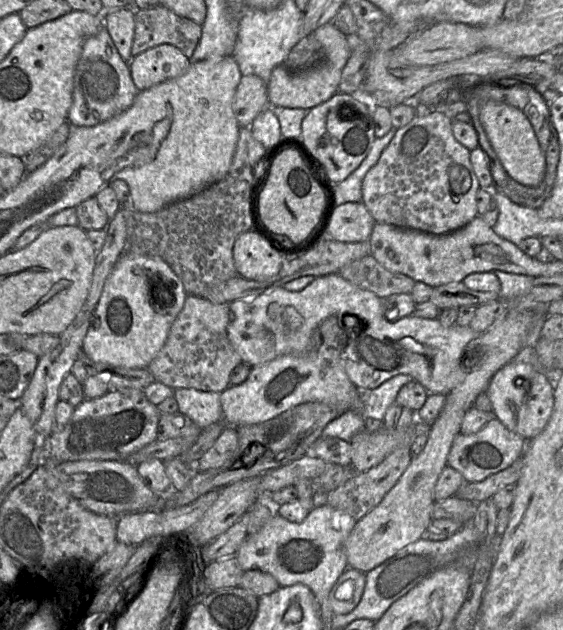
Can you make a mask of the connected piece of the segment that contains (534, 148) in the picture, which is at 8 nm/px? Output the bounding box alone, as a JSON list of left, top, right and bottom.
[479,101,546,187]

